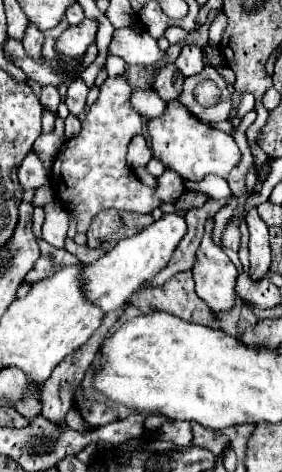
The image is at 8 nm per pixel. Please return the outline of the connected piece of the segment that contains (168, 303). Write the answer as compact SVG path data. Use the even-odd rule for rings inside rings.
M190 270L178 272L164 286L136 292L132 296L132 304L136 308L140 308L144 314L162 310L162 312L174 314L182 320L188 320L188 322L218 328L218 324L212 316L212 310L194 292L194 280L192 280Z

